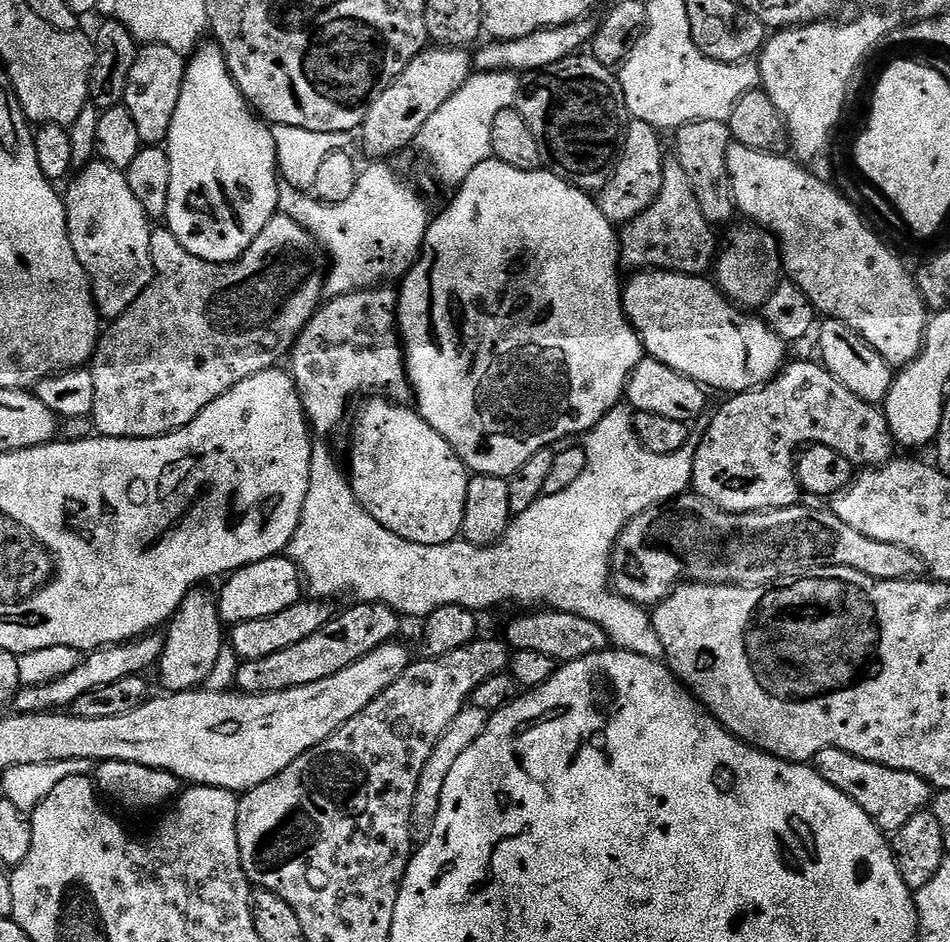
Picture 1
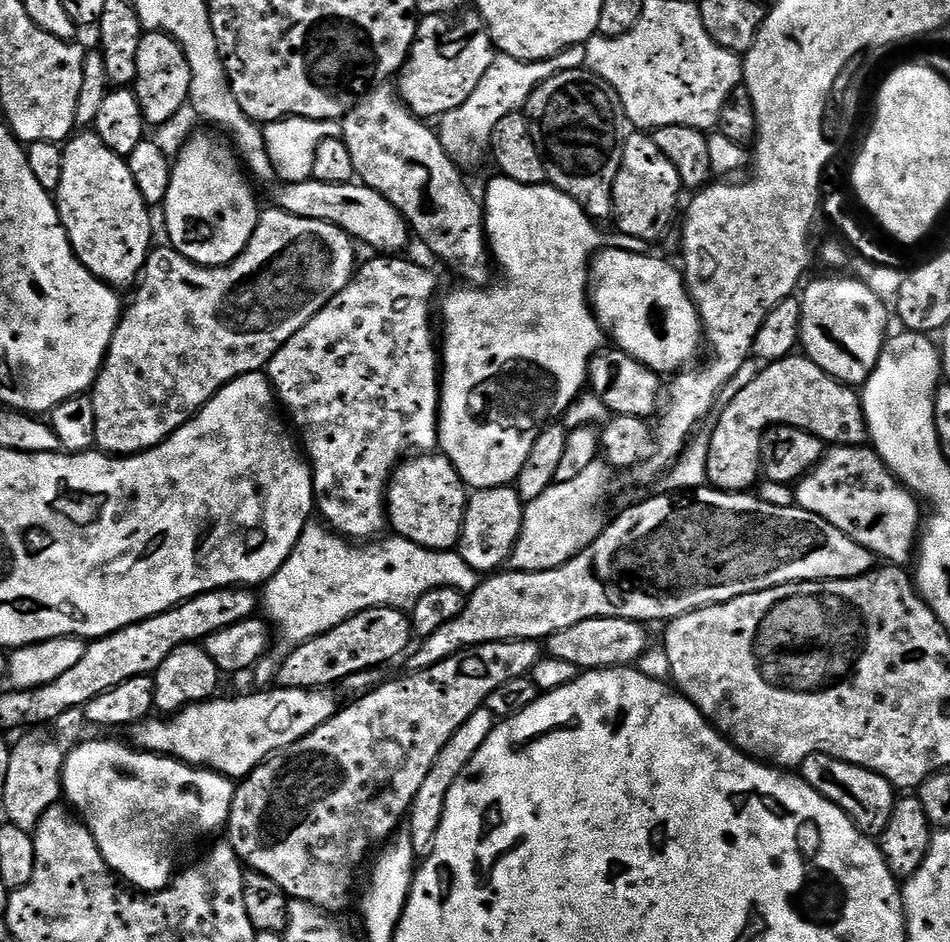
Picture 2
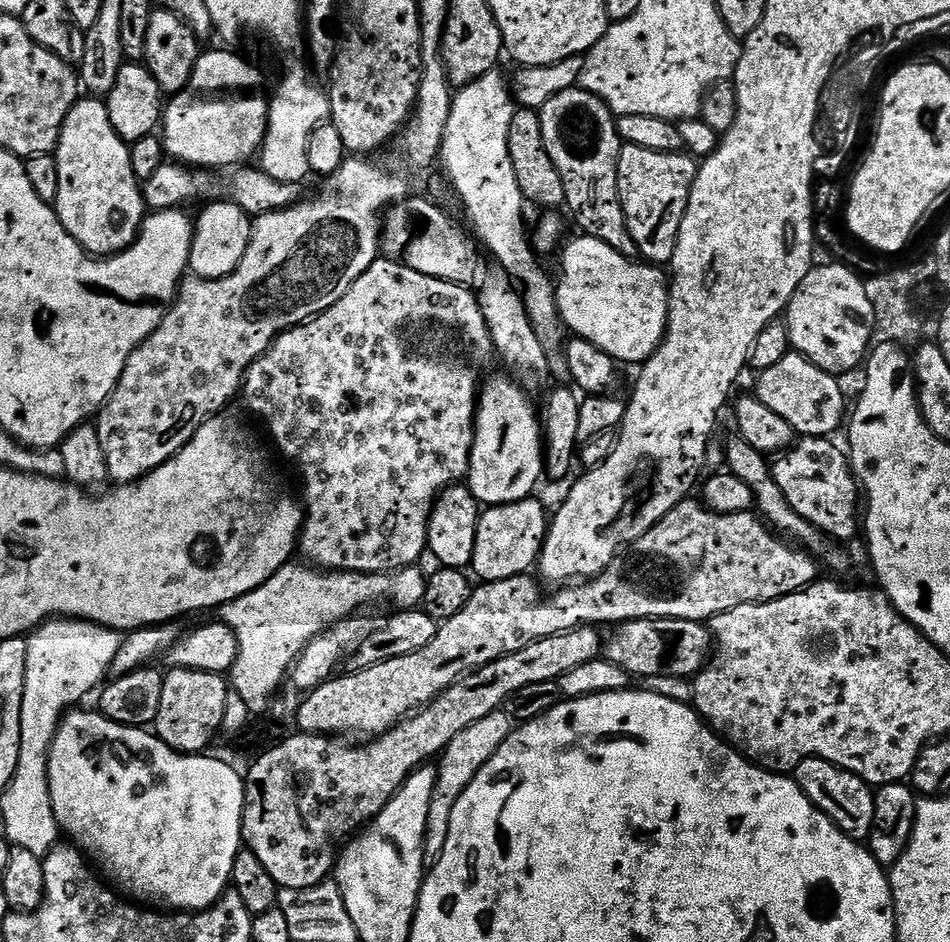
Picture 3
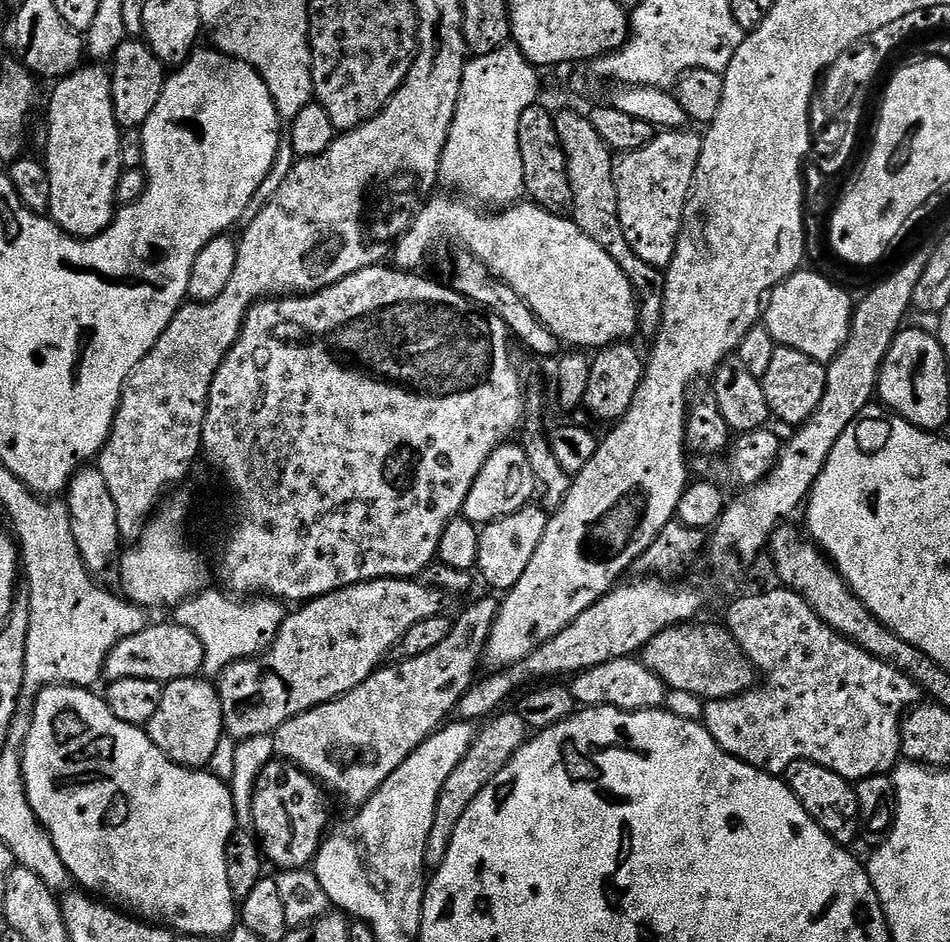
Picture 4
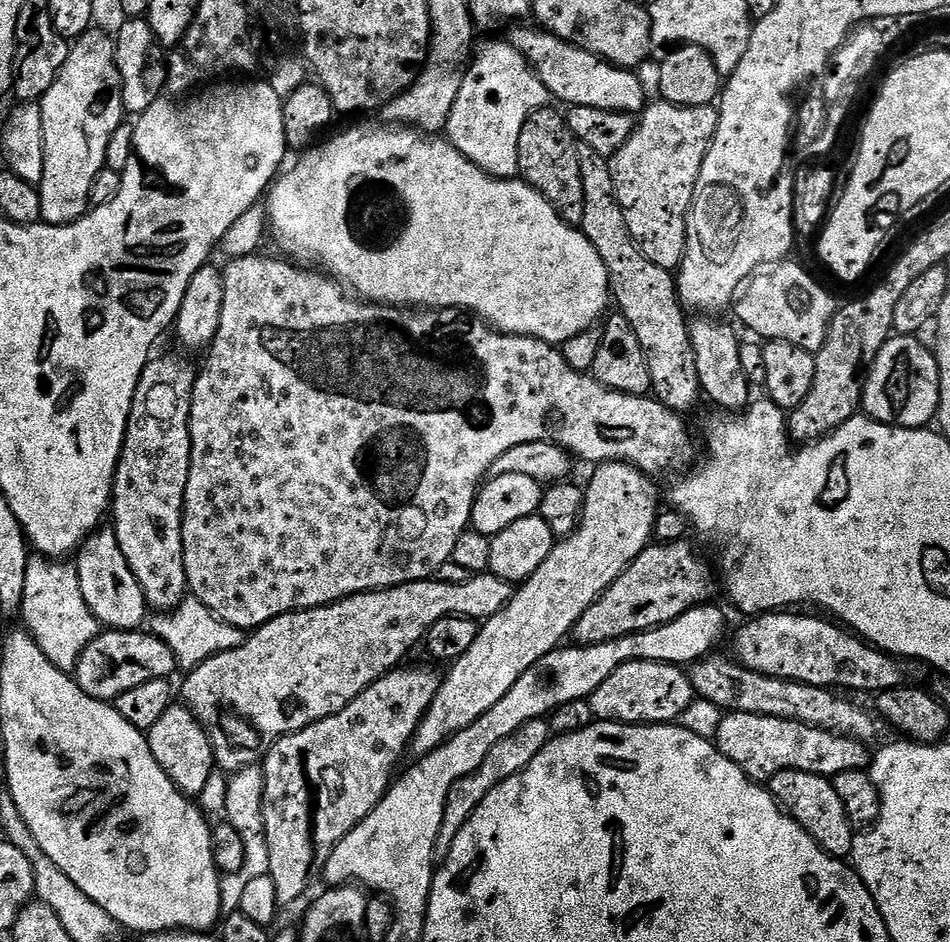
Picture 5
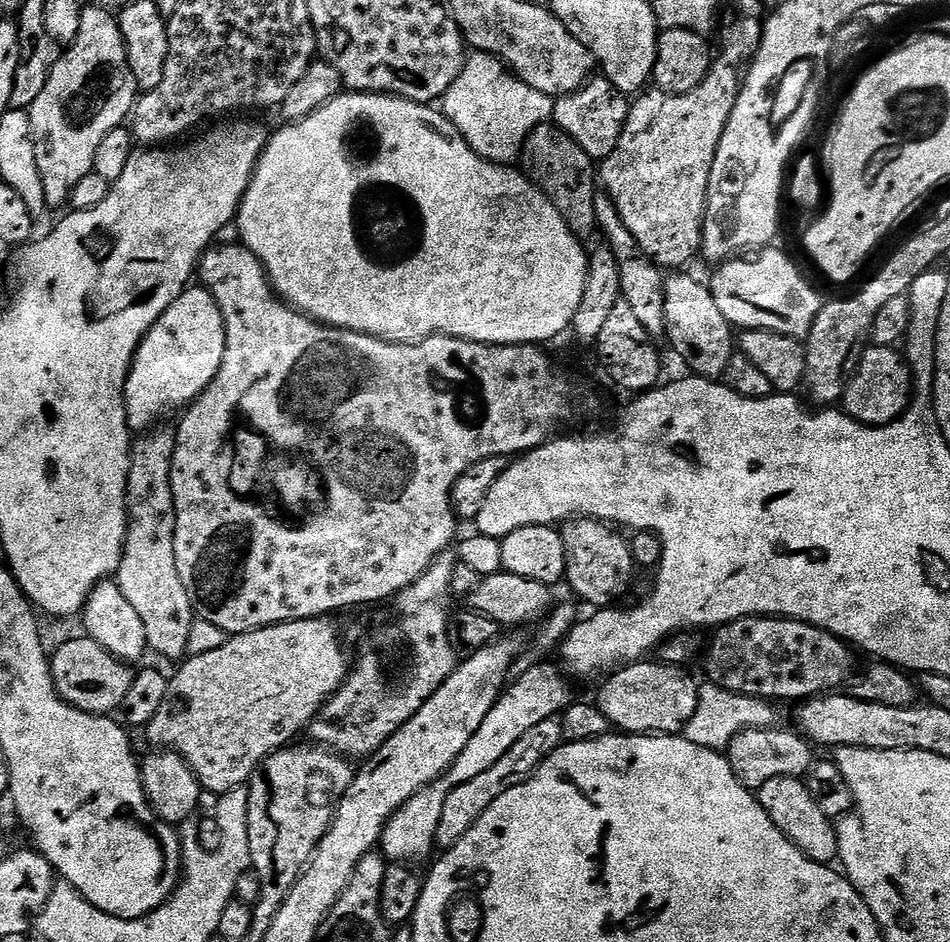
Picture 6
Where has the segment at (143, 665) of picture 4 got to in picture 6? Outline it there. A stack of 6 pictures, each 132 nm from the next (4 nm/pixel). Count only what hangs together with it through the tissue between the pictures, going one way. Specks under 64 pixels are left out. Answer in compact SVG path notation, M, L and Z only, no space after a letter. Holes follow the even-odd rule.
M80 634L77 640L68 640L56 653L53 651L50 656L50 663L54 686L63 700L70 706L95 716L107 716L115 713L126 698L126 690L130 690L132 685L133 669L124 661L114 658L109 652L102 650L102 646L98 646L98 642L94 642L87 634Z

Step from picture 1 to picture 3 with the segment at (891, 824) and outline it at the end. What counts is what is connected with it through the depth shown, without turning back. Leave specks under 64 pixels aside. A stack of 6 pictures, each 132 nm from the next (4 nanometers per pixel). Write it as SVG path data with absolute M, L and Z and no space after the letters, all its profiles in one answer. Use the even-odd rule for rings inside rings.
M817 756L802 761L794 769L794 779L801 790L808 795L812 805L822 810L822 814L829 816L849 838L861 842L867 841L874 826L876 793L873 785L858 778L858 774L850 774L850 770L842 770L837 764L831 764Z

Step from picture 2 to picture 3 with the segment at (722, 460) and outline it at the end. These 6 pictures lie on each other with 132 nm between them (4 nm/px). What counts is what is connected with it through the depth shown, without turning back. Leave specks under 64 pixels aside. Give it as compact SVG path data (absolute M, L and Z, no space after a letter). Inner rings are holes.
M789 354L778 362L778 366L770 366L770 370L759 373L760 380L754 388L754 394L778 418L786 418L792 429L801 437L819 436L831 437L831 432L836 432L846 420L846 408L844 412L844 392L840 389L841 381L829 372L823 372L818 366L799 354Z

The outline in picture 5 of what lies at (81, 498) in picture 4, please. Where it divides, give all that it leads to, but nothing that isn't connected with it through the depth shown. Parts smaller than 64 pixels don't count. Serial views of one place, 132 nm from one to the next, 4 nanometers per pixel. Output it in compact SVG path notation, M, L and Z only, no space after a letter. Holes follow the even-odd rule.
M101 526L84 539L84 543L75 553L74 567L78 574L82 598L86 598L86 606L90 606L100 625L117 632L130 632L143 625L140 623L143 622L144 615L146 620L150 609L142 586L138 586L138 578L134 578L130 562L126 562L126 557L122 555L116 532L111 526Z

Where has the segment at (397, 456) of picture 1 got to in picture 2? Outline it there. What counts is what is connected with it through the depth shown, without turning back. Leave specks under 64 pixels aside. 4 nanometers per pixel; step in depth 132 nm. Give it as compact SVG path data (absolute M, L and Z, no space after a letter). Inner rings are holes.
M420 454L396 465L392 479L388 481L386 520L395 535L423 548L447 552L460 543L468 498L466 485L447 456Z

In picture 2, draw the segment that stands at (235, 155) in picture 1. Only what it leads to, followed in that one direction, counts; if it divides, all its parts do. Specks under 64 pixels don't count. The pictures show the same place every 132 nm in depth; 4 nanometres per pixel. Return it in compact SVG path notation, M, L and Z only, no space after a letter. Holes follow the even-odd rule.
M208 136L194 137L181 150L180 157L175 157L170 190L166 190L166 198L162 205L164 224L168 227L167 243L177 252L182 253L187 260L192 260L195 264L201 264L207 268L221 268L234 258L238 258L250 242L256 224L260 221L261 205L256 205L256 196L248 185L249 177L242 171L237 157L233 156L226 149L220 148L218 141L211 140Z

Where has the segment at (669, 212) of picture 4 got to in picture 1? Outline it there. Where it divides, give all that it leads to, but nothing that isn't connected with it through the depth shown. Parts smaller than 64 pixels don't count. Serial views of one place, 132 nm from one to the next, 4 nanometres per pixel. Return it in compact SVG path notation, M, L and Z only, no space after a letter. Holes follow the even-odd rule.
M629 119L624 149L620 151L620 161L605 188L598 193L598 203L602 214L613 226L629 224L642 210L646 210L658 198L662 188L662 174L666 163L664 148L660 145L661 133L654 127L641 120Z

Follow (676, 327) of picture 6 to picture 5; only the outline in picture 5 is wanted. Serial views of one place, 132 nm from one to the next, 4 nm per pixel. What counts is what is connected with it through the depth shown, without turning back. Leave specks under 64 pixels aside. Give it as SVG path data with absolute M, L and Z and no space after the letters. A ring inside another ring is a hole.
M696 318L689 323L688 333L690 342L694 346L694 362L698 366L698 382L701 393L708 396L720 408L725 408L725 413L740 414L747 409L753 399L753 385L748 383L746 374L742 374L742 354L740 353L741 337L736 337L736 332L728 324L723 324L720 318Z

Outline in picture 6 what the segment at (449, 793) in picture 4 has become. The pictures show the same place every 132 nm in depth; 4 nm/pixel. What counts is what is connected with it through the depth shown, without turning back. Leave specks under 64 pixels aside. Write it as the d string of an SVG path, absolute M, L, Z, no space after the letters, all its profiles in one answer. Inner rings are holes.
M559 719L538 722L538 726L534 726L534 730L526 730L526 734L522 734L522 738L518 738L518 742L514 742L514 746L506 750L506 755L498 758L494 766L490 766L490 770L485 770L484 773L478 774L478 778L462 786L452 788L450 794L446 794L446 803L442 805L442 819L438 822L435 847L447 850L457 844L462 834L466 834L466 830L470 830L470 826L474 826L474 822L478 822L478 818L482 818L482 814L490 810L490 802L506 794L506 790L529 780L536 772L536 767L563 743L565 738Z

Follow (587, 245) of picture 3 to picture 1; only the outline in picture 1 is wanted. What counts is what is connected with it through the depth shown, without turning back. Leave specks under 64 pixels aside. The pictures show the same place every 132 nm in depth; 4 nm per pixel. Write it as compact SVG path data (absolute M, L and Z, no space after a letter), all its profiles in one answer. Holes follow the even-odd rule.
M644 270L633 276L636 277L622 288L624 313L651 359L670 366L670 370L678 370L678 374L686 374L686 378L703 384L705 389L717 388L723 394L761 388L780 375L786 364L786 342L778 338L778 334L774 334L774 330L770 330L768 323L759 315L749 314L733 304L711 279L667 270Z

